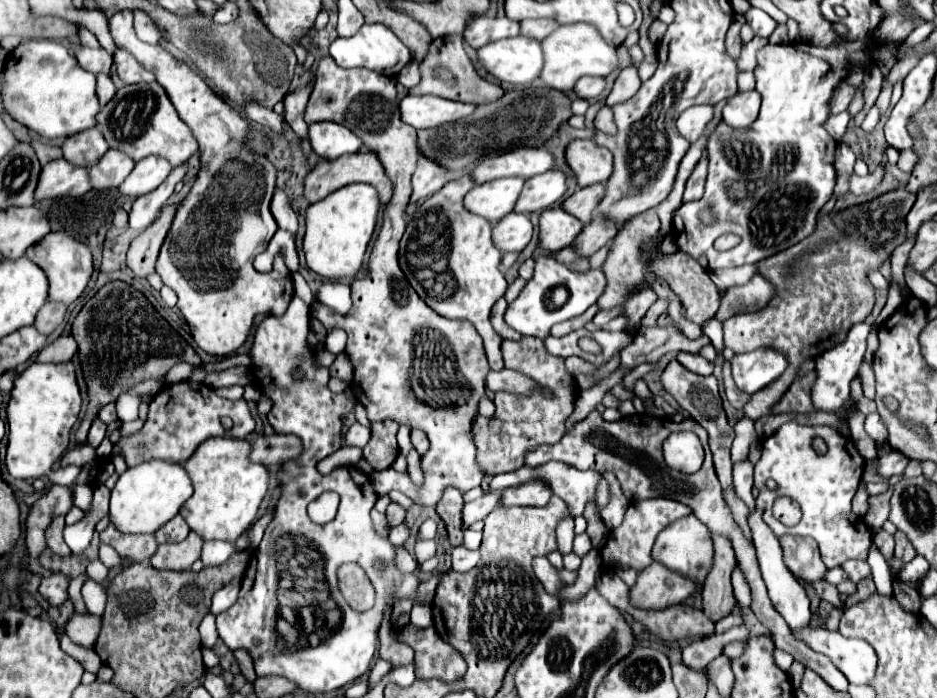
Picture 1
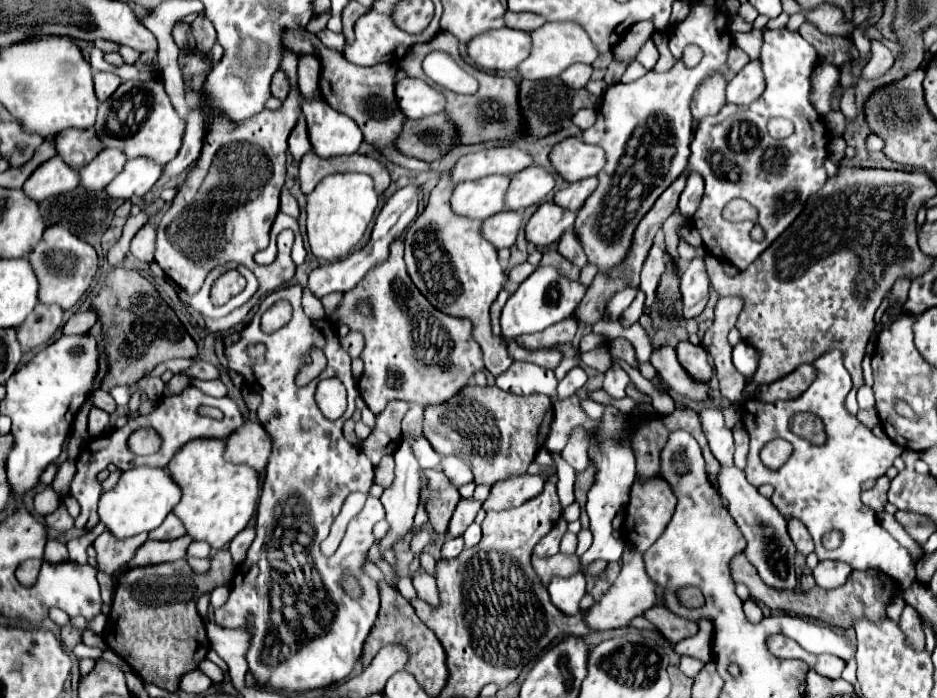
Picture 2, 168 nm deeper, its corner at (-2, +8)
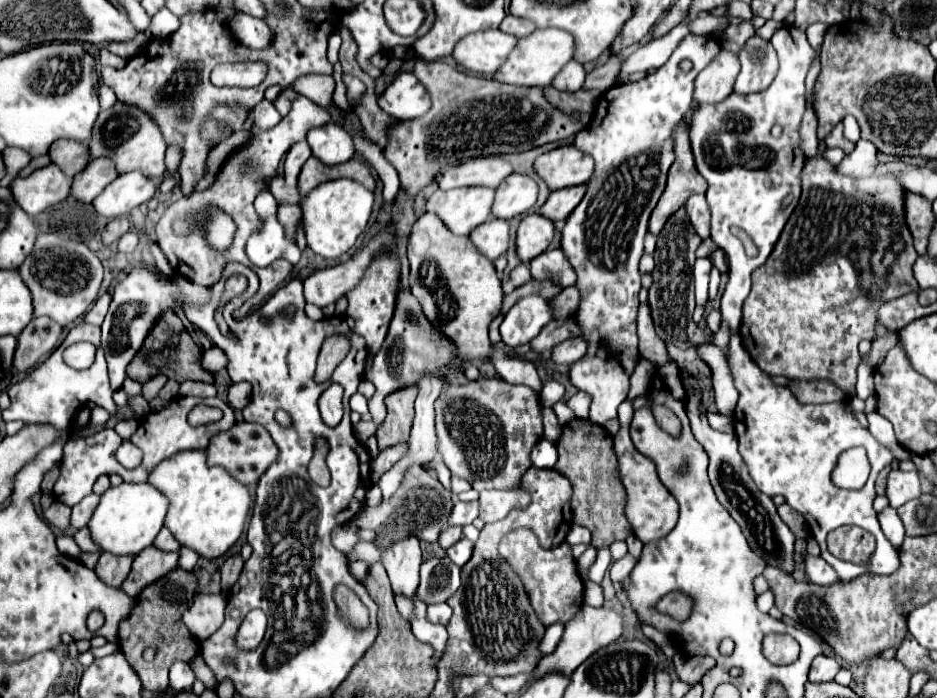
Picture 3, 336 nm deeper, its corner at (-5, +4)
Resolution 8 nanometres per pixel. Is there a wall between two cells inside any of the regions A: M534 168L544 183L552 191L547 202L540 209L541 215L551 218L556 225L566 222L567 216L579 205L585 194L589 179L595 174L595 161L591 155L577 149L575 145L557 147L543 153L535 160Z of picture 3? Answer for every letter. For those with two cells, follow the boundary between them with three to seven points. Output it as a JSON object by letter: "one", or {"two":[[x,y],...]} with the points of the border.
{"A":{"two":[[585,184],[581,183],[557,188],[552,192]]}}

